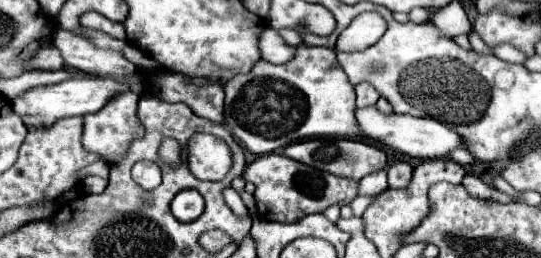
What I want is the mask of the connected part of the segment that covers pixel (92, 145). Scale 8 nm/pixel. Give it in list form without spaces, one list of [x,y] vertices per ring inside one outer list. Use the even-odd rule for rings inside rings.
[[[129,91],[129,93],[113,97],[101,111],[97,111],[93,115],[85,115],[83,117],[83,147],[89,153],[101,155],[101,159],[107,165],[115,165],[115,163],[123,161],[123,157],[127,155],[127,149],[131,147],[131,141],[143,137],[143,133],[145,133],[139,117],[137,117],[137,101],[139,101],[139,95]]]

